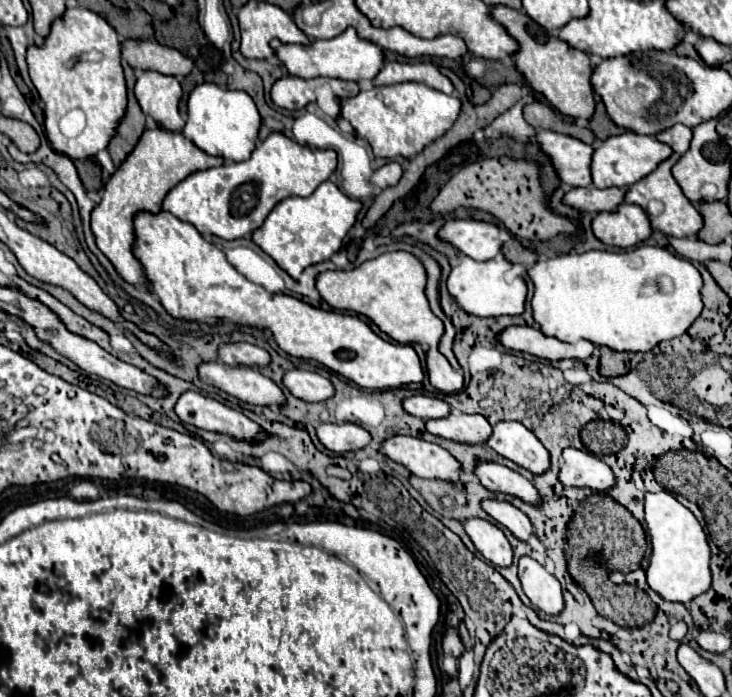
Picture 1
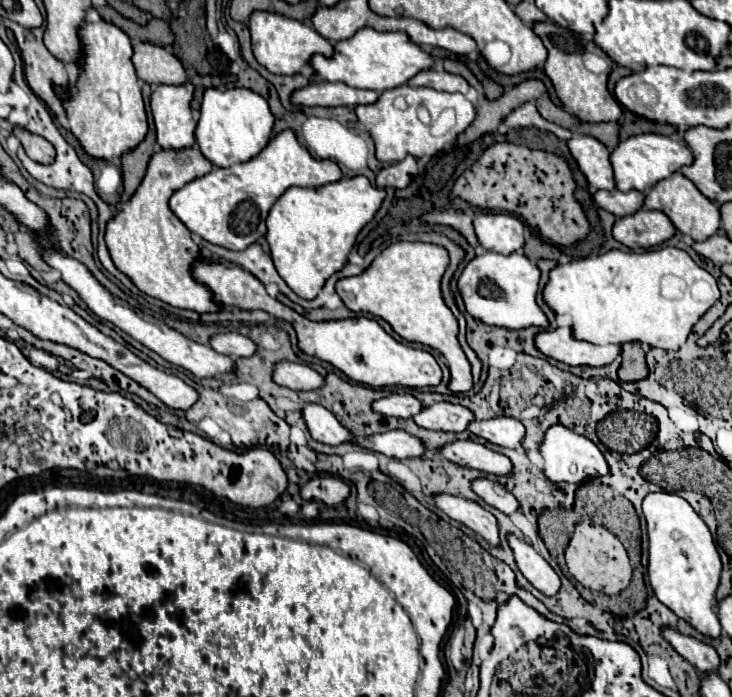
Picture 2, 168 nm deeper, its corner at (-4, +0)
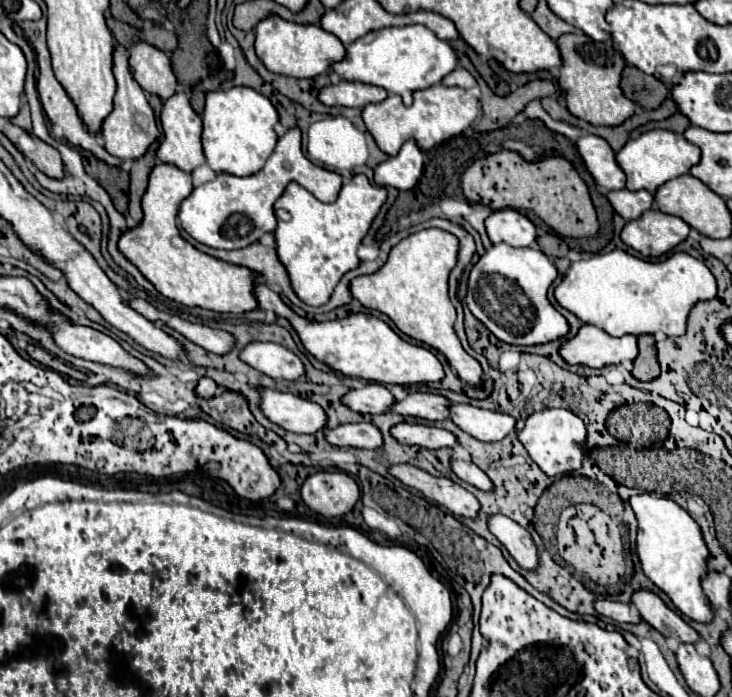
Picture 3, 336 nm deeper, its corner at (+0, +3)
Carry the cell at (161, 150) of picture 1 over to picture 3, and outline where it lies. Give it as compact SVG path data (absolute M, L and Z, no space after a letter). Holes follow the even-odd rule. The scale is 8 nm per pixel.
M156 163L148 179L148 189L142 197L144 217L136 227L120 235L120 253L124 253L124 257L140 269L158 293L176 303L216 313L244 313L256 309L258 303L252 295L252 277L246 267L210 257L180 235L176 225L178 205L190 195L192 189L192 173L186 173L170 163Z

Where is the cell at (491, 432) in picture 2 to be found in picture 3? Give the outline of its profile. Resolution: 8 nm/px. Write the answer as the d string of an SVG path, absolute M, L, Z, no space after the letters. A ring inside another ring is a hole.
M452 405L450 419L480 441L502 441L516 429L516 419L506 413L476 409L472 405Z

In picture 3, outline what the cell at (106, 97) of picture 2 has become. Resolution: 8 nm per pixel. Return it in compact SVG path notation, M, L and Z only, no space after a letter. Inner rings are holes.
M114 43L112 61L114 61L114 77L116 77L118 87L116 87L116 95L114 95L114 109L100 125L100 137L104 139L104 149L112 157L138 159L146 153L150 143L154 143L158 137L156 119L154 119L154 113L146 101L142 87L132 77L132 69L128 65L128 49L122 47L120 43Z

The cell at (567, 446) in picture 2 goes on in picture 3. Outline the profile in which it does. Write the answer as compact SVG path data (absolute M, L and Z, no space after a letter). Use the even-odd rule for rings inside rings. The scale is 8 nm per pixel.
M544 409L540 413L534 413L528 417L526 427L518 433L518 439L528 449L528 455L532 461L548 475L548 477L560 477L574 473L582 467L584 459L584 443L586 443L586 425L584 421L574 415L568 409Z

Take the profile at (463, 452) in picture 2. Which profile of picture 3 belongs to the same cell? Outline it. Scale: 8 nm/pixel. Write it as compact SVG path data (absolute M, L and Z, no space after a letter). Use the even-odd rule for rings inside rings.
M402 423L392 427L392 435L404 443L404 445L420 445L426 449L444 449L444 447L456 447L458 439L446 429L428 427L428 425L410 425Z

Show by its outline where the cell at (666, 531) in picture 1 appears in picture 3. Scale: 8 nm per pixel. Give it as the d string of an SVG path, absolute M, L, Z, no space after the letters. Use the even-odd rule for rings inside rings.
M642 493L632 497L630 505L638 519L636 551L644 575L670 597L670 601L676 605L676 609L682 615L698 623L712 621L712 609L702 591L702 579L704 573L708 571L706 565L708 565L710 551L700 533L700 525L696 525L696 521L686 509L682 509L676 501L664 495Z

